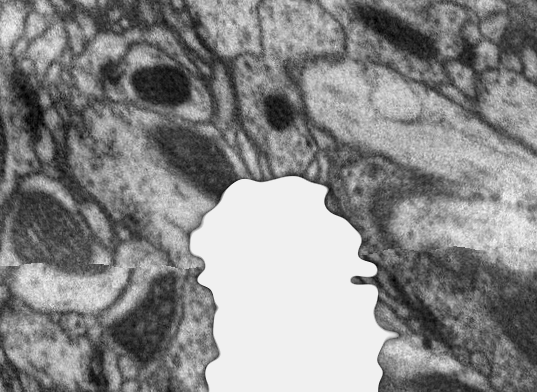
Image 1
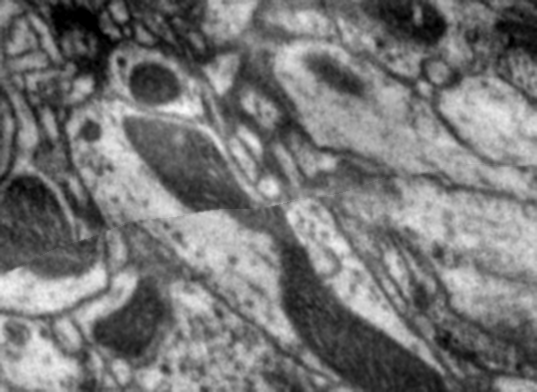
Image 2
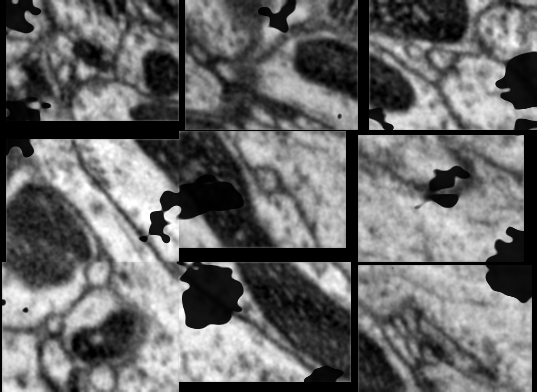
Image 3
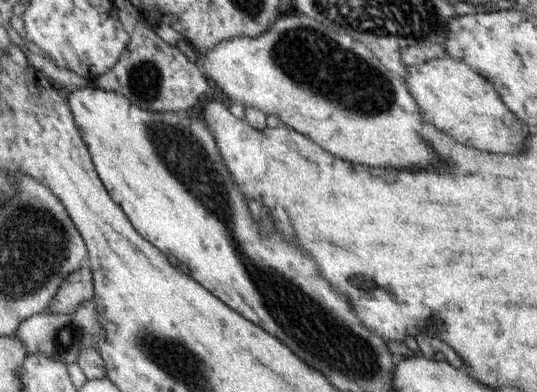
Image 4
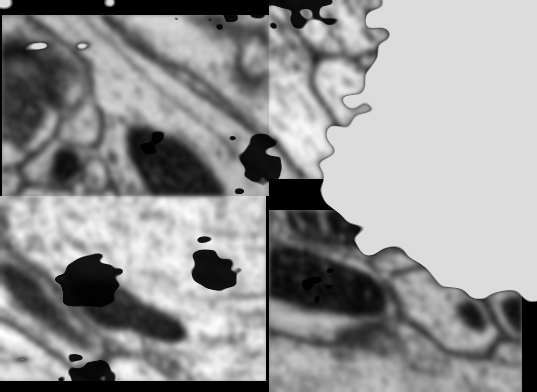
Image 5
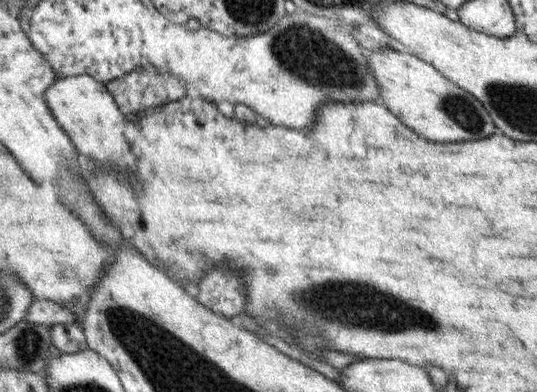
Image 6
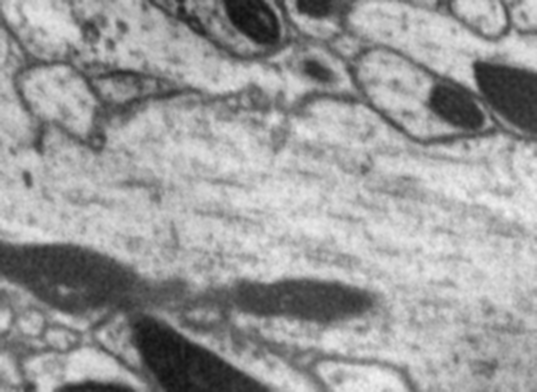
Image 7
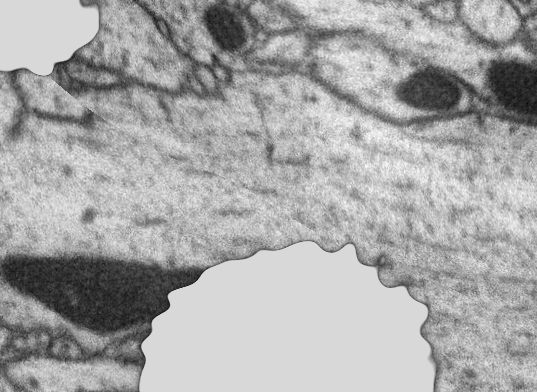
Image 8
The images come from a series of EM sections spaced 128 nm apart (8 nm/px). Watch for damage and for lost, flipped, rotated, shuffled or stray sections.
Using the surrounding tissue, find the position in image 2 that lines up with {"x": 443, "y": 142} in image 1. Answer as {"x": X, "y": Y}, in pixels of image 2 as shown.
{"x": 432, "y": 150}

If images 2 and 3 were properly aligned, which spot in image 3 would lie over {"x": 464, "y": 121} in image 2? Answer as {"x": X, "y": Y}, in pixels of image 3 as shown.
{"x": 489, "y": 113}

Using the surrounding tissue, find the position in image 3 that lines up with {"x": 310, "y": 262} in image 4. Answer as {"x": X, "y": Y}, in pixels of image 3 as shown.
{"x": 298, "y": 240}

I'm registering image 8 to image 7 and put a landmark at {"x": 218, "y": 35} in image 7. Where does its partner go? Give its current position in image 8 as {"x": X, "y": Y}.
{"x": 180, "y": 29}

